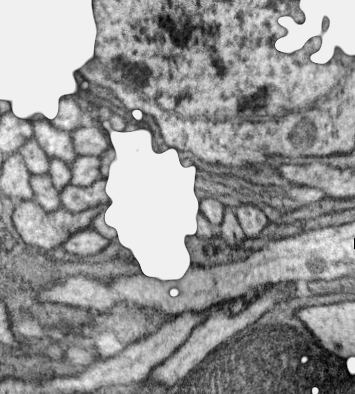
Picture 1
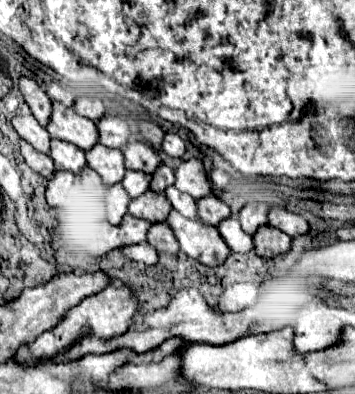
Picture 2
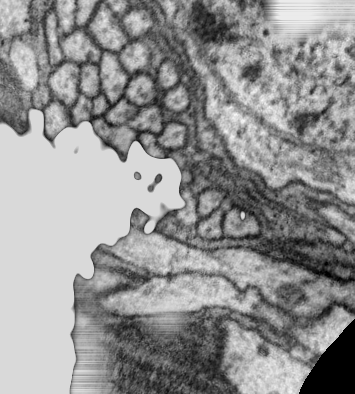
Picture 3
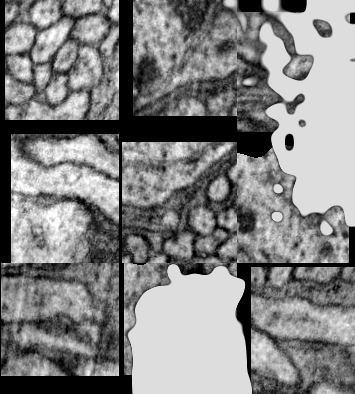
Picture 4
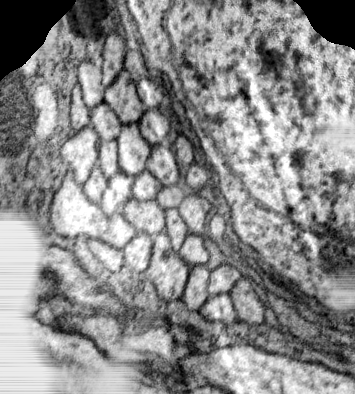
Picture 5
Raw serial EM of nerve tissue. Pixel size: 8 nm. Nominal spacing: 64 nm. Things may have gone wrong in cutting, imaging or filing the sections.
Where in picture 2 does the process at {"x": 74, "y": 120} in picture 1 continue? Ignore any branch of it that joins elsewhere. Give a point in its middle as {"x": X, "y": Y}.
{"x": 112, "y": 132}

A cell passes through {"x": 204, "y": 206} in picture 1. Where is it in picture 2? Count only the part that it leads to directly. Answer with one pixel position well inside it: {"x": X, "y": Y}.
{"x": 252, "y": 215}

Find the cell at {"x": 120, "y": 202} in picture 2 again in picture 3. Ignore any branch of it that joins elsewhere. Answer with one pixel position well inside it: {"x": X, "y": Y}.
{"x": 99, "y": 106}

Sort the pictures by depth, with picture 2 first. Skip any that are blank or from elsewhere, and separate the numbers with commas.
2, 5, 4, 3, 1

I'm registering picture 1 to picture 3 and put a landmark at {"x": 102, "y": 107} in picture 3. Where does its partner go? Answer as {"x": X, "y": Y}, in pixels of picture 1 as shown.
{"x": 68, "y": 183}

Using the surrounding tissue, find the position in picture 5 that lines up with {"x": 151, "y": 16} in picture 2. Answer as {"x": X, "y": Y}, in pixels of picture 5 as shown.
{"x": 245, "y": 66}

